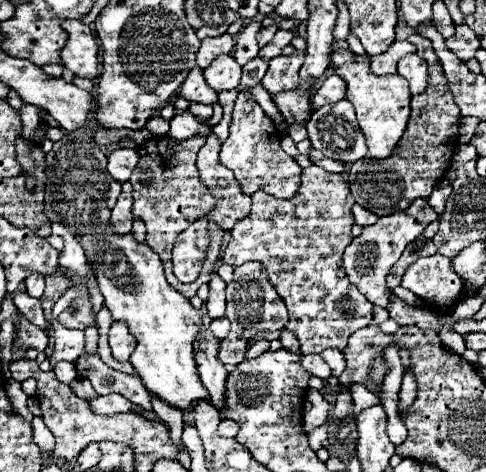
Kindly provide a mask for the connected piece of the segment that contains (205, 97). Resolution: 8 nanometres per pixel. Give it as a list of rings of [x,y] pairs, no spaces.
[[[194,66],[194,70],[188,72],[188,78],[180,86],[180,96],[186,98],[186,100],[190,100],[190,102],[202,102],[202,104],[214,104],[214,102],[218,102],[216,90],[212,90],[206,84],[206,80],[202,76],[202,70],[198,66]]]

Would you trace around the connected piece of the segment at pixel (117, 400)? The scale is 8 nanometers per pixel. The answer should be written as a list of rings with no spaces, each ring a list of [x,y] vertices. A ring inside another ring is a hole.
[[[108,394],[108,396],[98,396],[96,400],[90,402],[92,410],[96,410],[96,414],[100,416],[114,416],[120,412],[130,412],[132,404],[120,396],[120,394]]]

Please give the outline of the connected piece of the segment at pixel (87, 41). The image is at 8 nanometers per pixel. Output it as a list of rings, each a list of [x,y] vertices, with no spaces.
[[[66,20],[64,30],[68,32],[68,42],[62,48],[62,64],[80,78],[98,78],[98,44],[90,30],[80,20]]]

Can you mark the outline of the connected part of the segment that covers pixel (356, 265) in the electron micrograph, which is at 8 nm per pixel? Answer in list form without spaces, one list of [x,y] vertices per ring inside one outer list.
[[[420,198],[420,200],[412,202],[412,206],[408,210],[378,218],[376,224],[366,226],[362,230],[362,234],[356,236],[348,244],[348,248],[344,250],[344,258],[342,258],[344,260],[344,270],[346,270],[348,278],[356,284],[356,288],[362,294],[366,294],[366,298],[372,304],[382,306],[382,308],[388,308],[392,304],[392,300],[390,300],[392,290],[386,286],[386,276],[388,276],[390,268],[400,258],[400,254],[406,248],[406,244],[410,244],[414,238],[418,238],[424,232],[424,228],[436,218],[438,218],[438,214],[428,206],[426,200]]]

